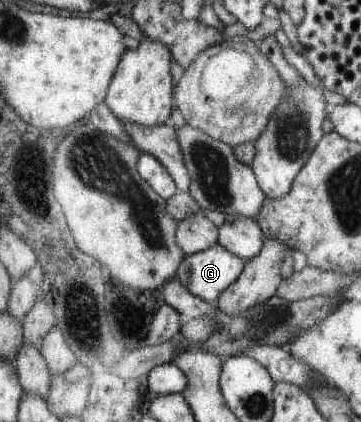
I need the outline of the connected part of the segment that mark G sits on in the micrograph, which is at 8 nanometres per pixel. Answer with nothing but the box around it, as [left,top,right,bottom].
[177,242,247,301]

